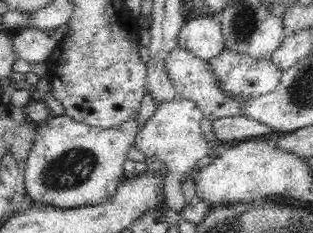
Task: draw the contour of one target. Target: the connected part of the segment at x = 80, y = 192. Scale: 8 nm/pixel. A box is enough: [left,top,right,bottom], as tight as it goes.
[18,113,136,212]

